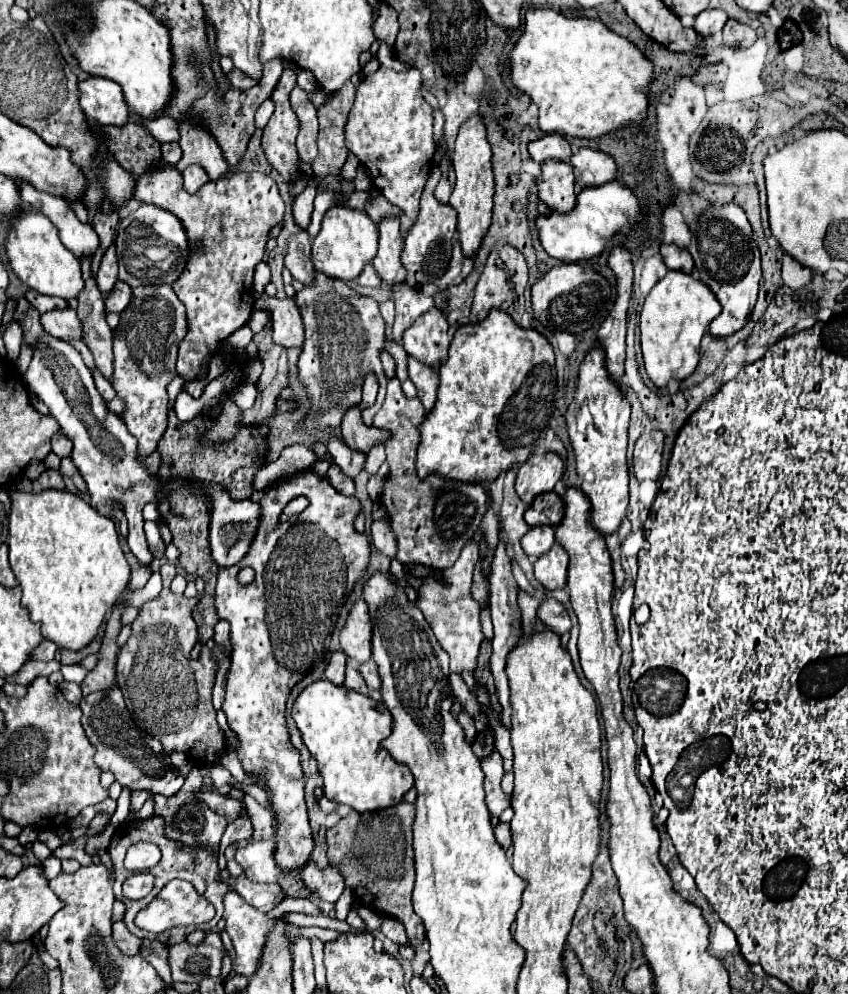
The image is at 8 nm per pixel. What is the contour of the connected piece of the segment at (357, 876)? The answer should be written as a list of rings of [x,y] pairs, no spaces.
[[[402,801],[396,807],[356,813],[350,811],[344,819],[328,829],[328,861],[336,863],[344,881],[350,889],[358,893],[358,903],[404,923],[408,939],[412,945],[426,941],[424,925],[412,907],[412,887],[414,887],[414,851],[412,851],[412,823],[414,805]]]

